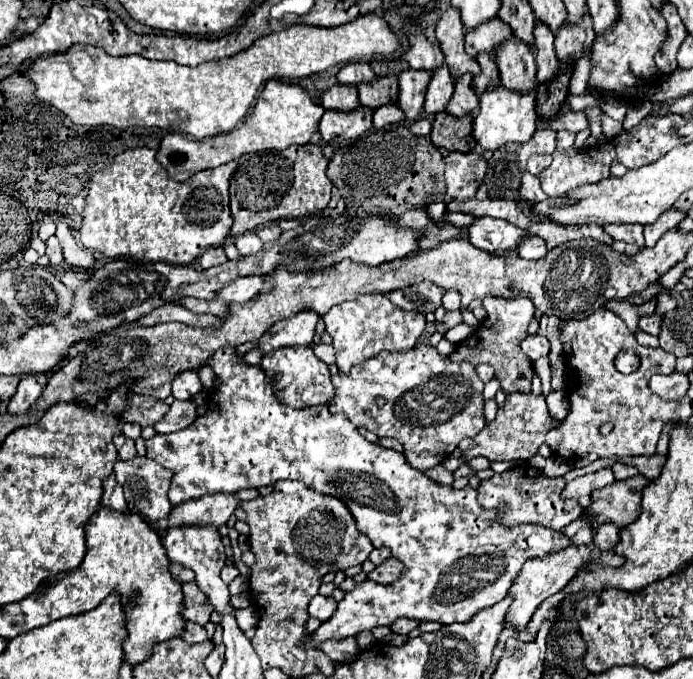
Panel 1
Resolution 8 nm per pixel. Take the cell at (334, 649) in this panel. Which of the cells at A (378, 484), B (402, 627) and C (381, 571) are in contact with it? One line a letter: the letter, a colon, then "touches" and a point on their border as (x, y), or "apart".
A: touches (335, 639)
B: apart
C: apart

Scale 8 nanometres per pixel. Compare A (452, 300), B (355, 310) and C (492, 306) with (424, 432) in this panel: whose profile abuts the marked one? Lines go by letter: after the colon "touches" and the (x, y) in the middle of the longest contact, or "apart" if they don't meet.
A: apart
B: touches (377, 355)
C: touches (460, 362)

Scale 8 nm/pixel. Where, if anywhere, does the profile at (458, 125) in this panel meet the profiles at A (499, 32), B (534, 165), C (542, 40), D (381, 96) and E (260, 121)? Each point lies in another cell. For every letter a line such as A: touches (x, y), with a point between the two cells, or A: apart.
A: apart
B: apart
C: apart
D: apart
E: apart

